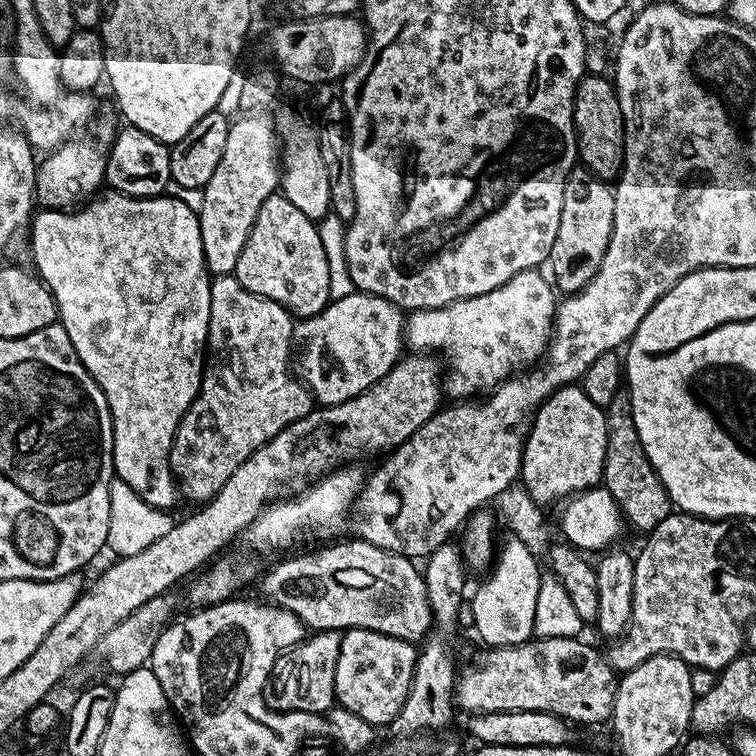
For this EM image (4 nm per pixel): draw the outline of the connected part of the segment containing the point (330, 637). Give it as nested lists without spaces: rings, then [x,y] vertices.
[[[313,631],[300,643],[280,654],[280,657],[274,662],[272,672],[268,675],[268,683],[263,694],[269,700],[269,706],[273,710],[324,714],[336,704],[334,674],[338,666],[340,637],[339,631]]]

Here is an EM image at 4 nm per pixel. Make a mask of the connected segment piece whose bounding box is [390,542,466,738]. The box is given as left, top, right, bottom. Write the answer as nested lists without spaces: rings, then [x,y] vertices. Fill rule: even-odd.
[[[447,542],[435,548],[430,555],[426,557],[426,563],[423,565],[424,581],[426,582],[426,594],[428,595],[428,605],[432,611],[432,628],[419,645],[416,653],[416,669],[414,670],[414,678],[412,685],[408,691],[406,702],[402,706],[402,710],[393,718],[390,728],[396,732],[395,735],[400,738],[416,738],[428,728],[428,724],[437,724],[438,727],[444,728],[452,720],[452,708],[454,709],[454,693],[456,691],[456,681],[458,679],[458,667],[452,658],[452,648],[448,645],[448,640],[440,632],[452,632],[456,628],[456,623],[460,620],[460,607],[465,607],[466,596],[464,600],[464,572],[465,565],[462,563],[461,553],[452,542]]]

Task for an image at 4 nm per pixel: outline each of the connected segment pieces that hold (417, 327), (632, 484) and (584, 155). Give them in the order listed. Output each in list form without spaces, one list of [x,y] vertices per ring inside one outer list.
[[[531,268],[514,274],[510,282],[502,282],[502,286],[486,294],[450,302],[441,308],[420,308],[417,312],[407,313],[403,337],[407,347],[416,354],[441,352],[444,355],[446,371],[442,376],[442,392],[445,397],[452,396],[448,398],[464,402],[487,394],[509,376],[535,365],[547,352],[548,342],[552,338],[552,326],[556,322],[558,296],[551,279],[542,273],[543,271]]]
[[[627,391],[614,394],[614,402],[606,410],[606,458],[604,459],[603,487],[610,490],[614,502],[619,506],[625,521],[632,524],[641,534],[647,534],[662,522],[662,518],[671,516],[674,505],[662,478],[654,470],[650,458],[646,458],[646,450],[642,446],[642,438],[638,438],[638,426],[634,426],[632,403]]]
[[[588,74],[581,80],[576,88],[576,99],[572,101],[572,122],[576,126],[579,163],[600,180],[615,181],[624,161],[624,123],[615,83],[607,75]]]

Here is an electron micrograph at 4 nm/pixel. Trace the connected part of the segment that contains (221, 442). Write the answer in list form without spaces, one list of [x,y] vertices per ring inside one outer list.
[[[235,275],[217,276],[212,280],[210,290],[210,326],[208,327],[208,342],[206,345],[206,359],[204,362],[204,374],[200,377],[200,389],[194,398],[194,402],[186,410],[186,414],[180,419],[180,424],[176,427],[176,436],[172,439],[172,449],[168,455],[168,461],[172,467],[172,474],[176,477],[179,491],[188,500],[200,500],[196,502],[207,502],[213,500],[226,486],[226,481],[230,479],[230,474],[250,458],[250,454],[257,452],[270,438],[274,438],[286,426],[290,426],[298,418],[302,418],[306,413],[312,411],[314,407],[313,396],[299,379],[292,377],[292,368],[288,363],[292,360],[292,338],[294,339],[294,317],[291,312],[285,310],[281,304],[274,302],[270,298],[262,298],[258,294],[250,294],[242,282],[236,280]]]

